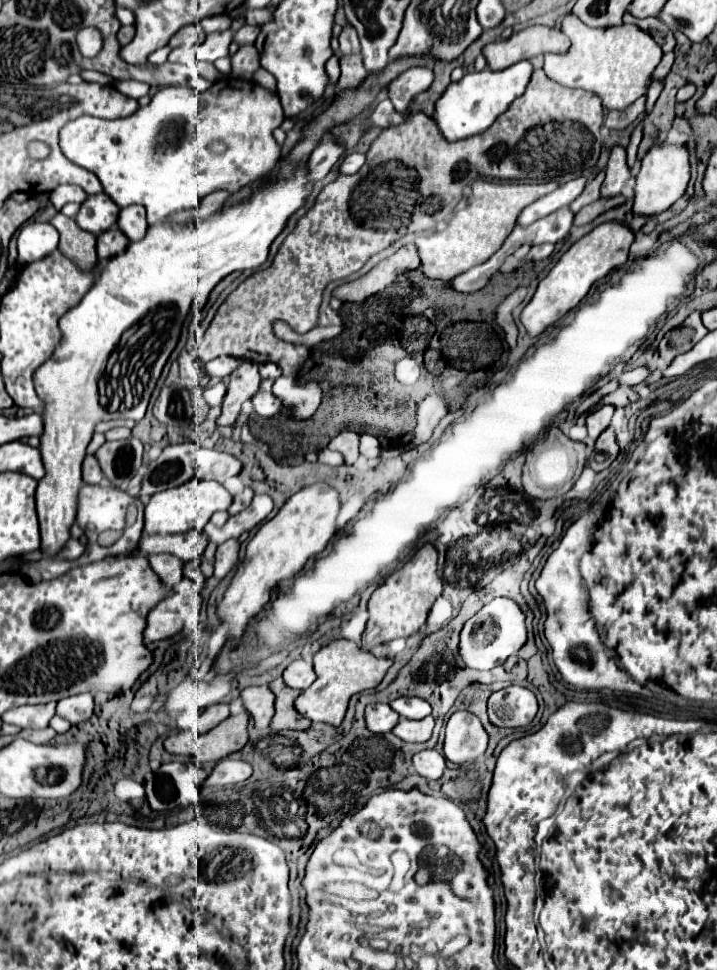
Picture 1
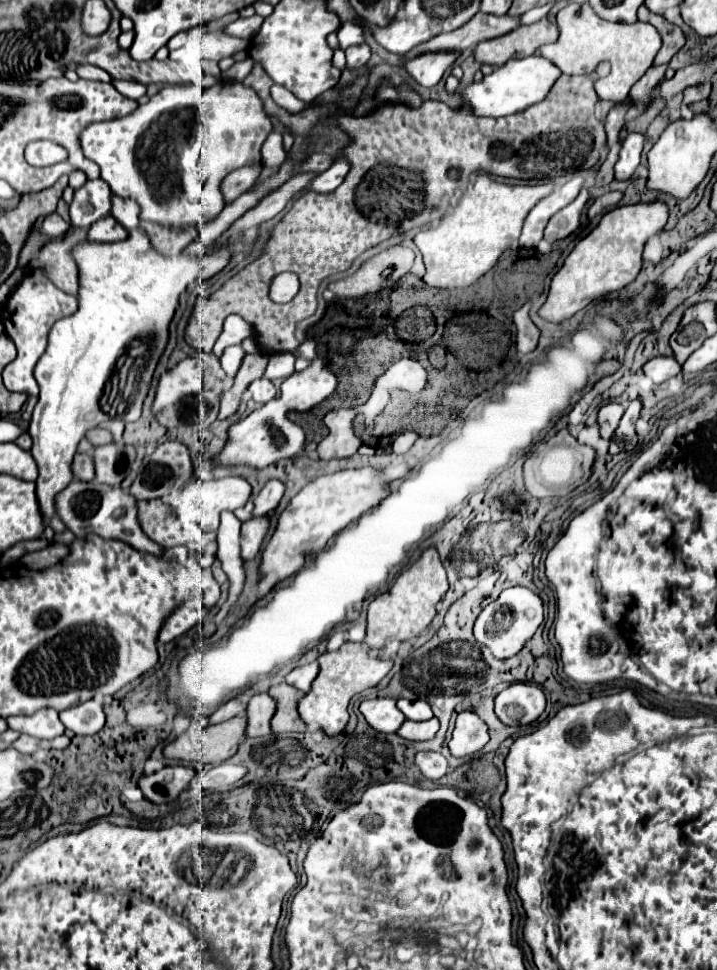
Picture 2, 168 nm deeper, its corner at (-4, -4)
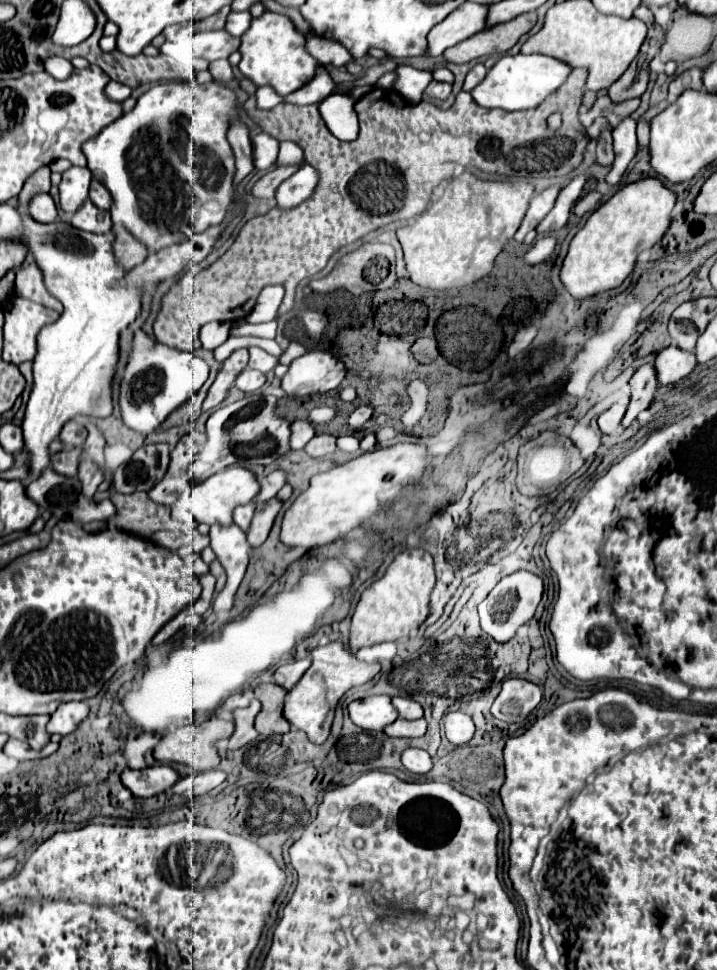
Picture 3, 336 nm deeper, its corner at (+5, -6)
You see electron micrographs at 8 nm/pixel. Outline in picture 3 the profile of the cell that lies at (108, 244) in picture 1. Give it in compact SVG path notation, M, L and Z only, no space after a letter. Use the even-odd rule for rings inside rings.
M90 199L84 201L84 205L72 215L72 225L90 233L108 233L112 229L110 213L104 213L104 209L96 209Z

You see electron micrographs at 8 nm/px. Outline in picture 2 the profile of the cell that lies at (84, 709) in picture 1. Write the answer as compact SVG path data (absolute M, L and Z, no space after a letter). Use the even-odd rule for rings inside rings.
M97 695L85 703L79 703L77 707L65 709L59 713L59 719L67 729L75 731L77 735L93 735L105 725L103 697Z

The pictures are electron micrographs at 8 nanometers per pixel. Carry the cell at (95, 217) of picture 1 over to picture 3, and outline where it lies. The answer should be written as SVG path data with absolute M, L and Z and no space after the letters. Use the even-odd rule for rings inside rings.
M70 167L62 173L60 181L60 207L66 213L74 213L86 199L90 189L92 173L88 167Z

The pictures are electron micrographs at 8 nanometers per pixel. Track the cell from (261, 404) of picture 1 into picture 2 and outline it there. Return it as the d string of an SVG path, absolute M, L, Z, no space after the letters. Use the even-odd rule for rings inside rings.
M257 379L249 385L249 393L253 395L253 401L261 405L261 403L269 403L269 399L275 399L277 389L269 379Z

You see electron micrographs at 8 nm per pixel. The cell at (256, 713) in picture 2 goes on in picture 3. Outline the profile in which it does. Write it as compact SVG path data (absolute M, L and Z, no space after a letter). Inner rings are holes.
M256 699L248 707L234 711L236 731L228 741L228 749L240 749L258 737L258 731L254 729L254 717L258 715L258 711L260 711L260 701Z

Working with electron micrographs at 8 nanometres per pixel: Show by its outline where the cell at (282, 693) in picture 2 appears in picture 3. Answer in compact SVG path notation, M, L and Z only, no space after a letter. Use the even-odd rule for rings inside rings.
M262 683L254 689L254 693L256 693L256 699L262 703L260 713L256 715L256 731L264 737L290 731L290 725L282 715L284 697L286 697L288 691L280 685Z

